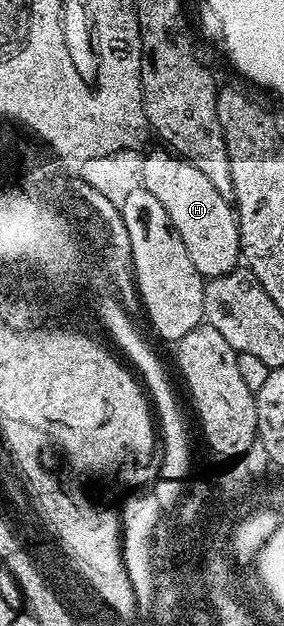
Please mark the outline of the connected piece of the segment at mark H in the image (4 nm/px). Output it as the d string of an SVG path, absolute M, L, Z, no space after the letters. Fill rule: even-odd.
M161 149L147 154L140 162L142 186L163 203L163 211L167 211L179 239L183 239L183 247L187 247L187 255L191 255L191 263L195 263L202 278L227 275L238 268L242 260L241 226L237 224L234 206L219 195L214 184L191 162L175 152Z

